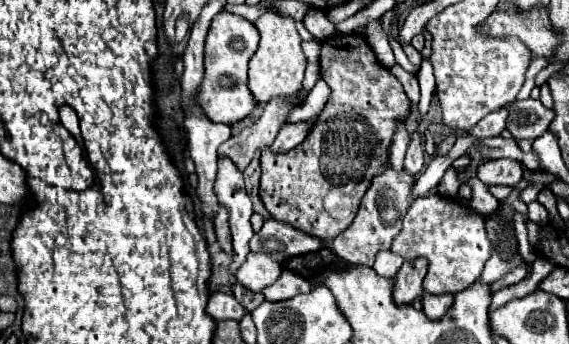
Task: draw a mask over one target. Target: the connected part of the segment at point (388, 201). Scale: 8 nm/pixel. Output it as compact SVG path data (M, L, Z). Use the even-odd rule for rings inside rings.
M388 161L382 173L372 177L370 187L362 197L358 215L354 217L352 225L332 241L332 251L348 263L372 267L376 253L388 249L398 229L402 229L402 219L410 207L410 185L412 183L414 183L414 175L410 175L406 169L396 171L392 163Z

